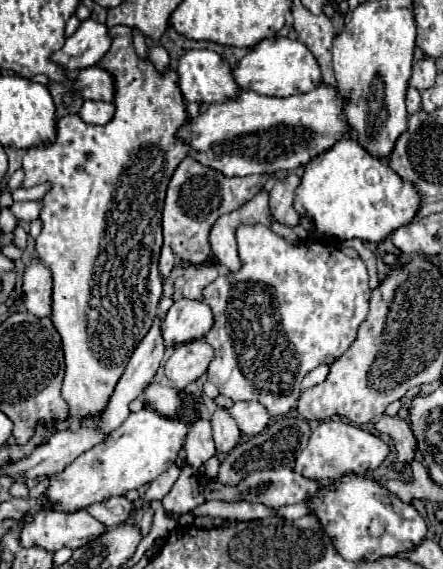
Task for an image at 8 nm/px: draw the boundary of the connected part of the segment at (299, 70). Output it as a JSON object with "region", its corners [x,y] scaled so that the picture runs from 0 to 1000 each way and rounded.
{"region":[[[621,63],[571,81],[526,120],[526,137],[544,158],[571,158],[589,169],[661,169],[707,158],[725,144],[725,127],[702,88],[670,67]]]}

